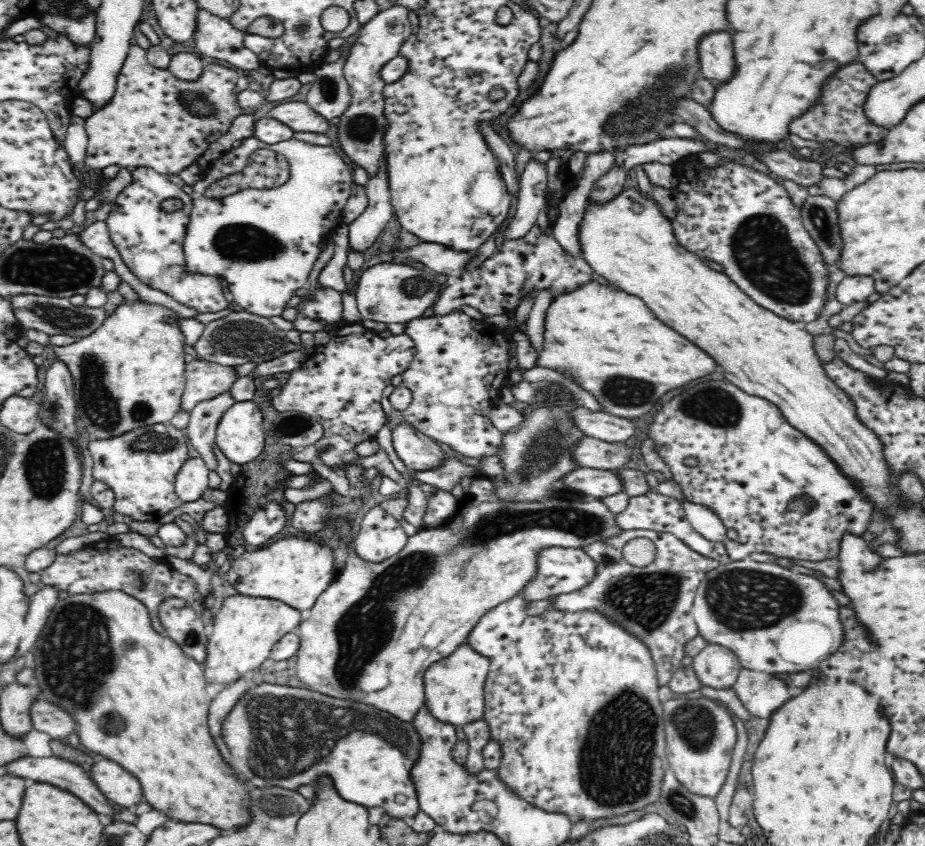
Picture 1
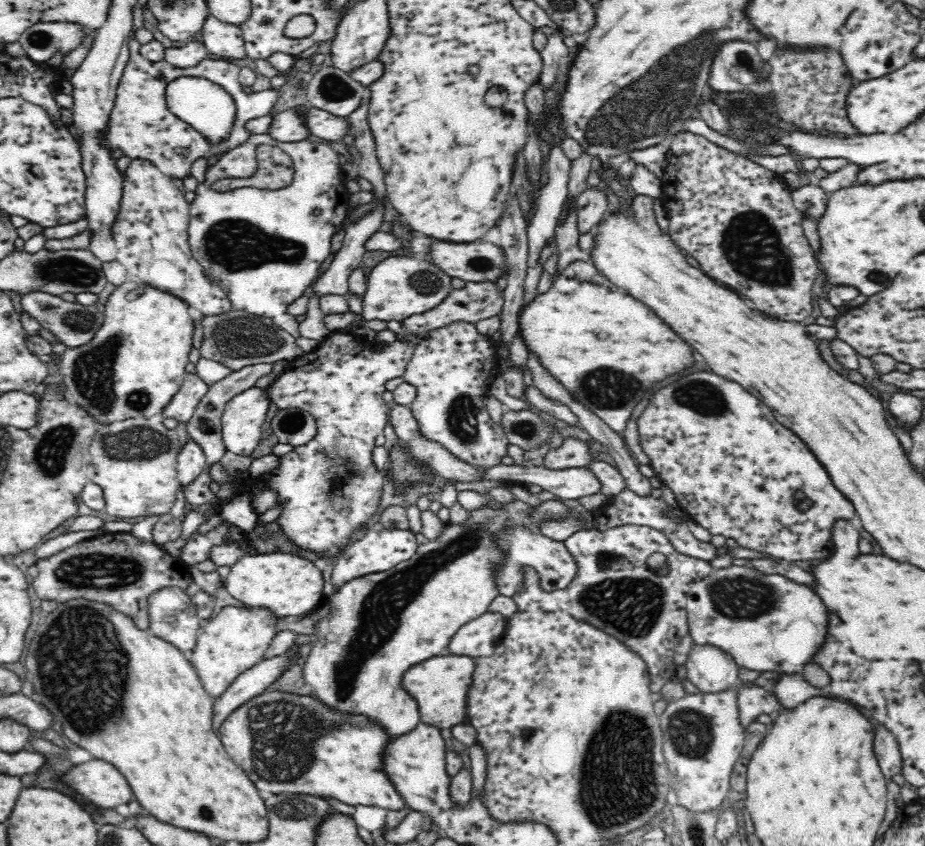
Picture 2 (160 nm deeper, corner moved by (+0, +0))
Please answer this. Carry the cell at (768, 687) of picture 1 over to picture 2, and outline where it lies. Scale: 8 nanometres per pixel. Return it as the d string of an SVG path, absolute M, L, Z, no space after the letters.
M742 683L737 694L738 719L745 728L752 724L758 716L770 714L776 708L780 708L778 699L768 692L765 687L759 687L754 683Z

